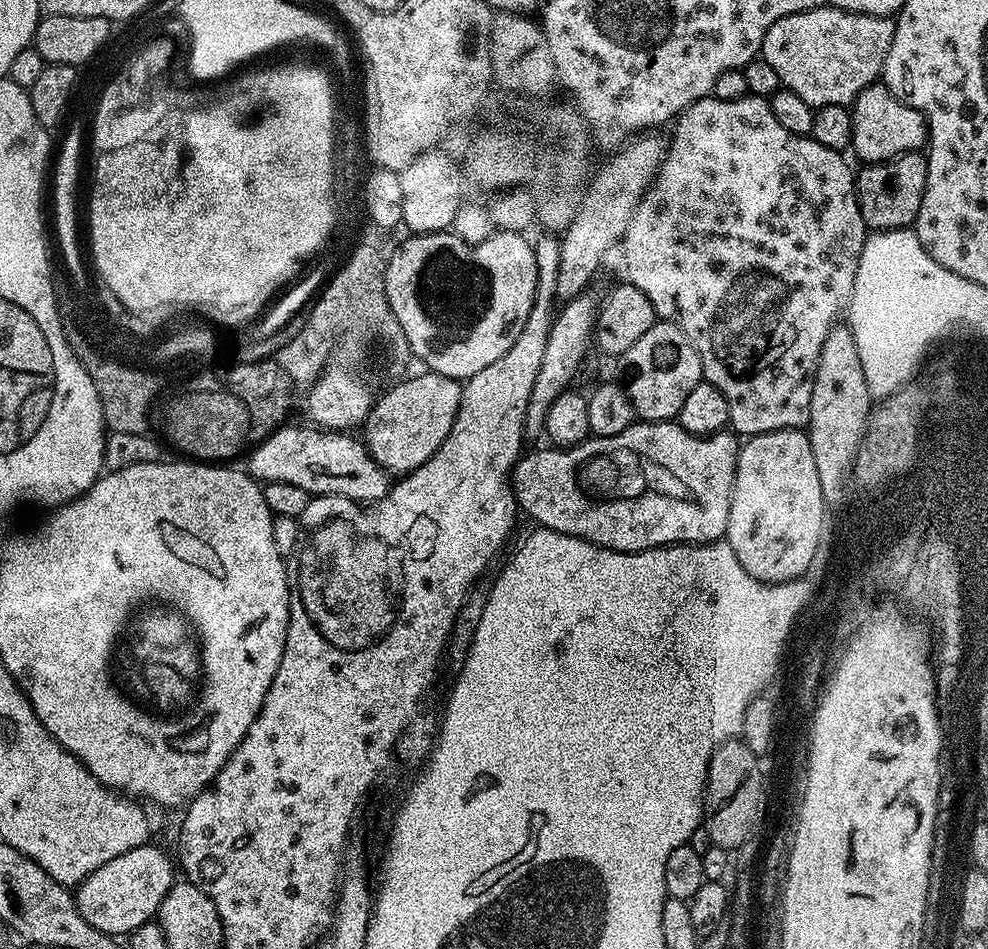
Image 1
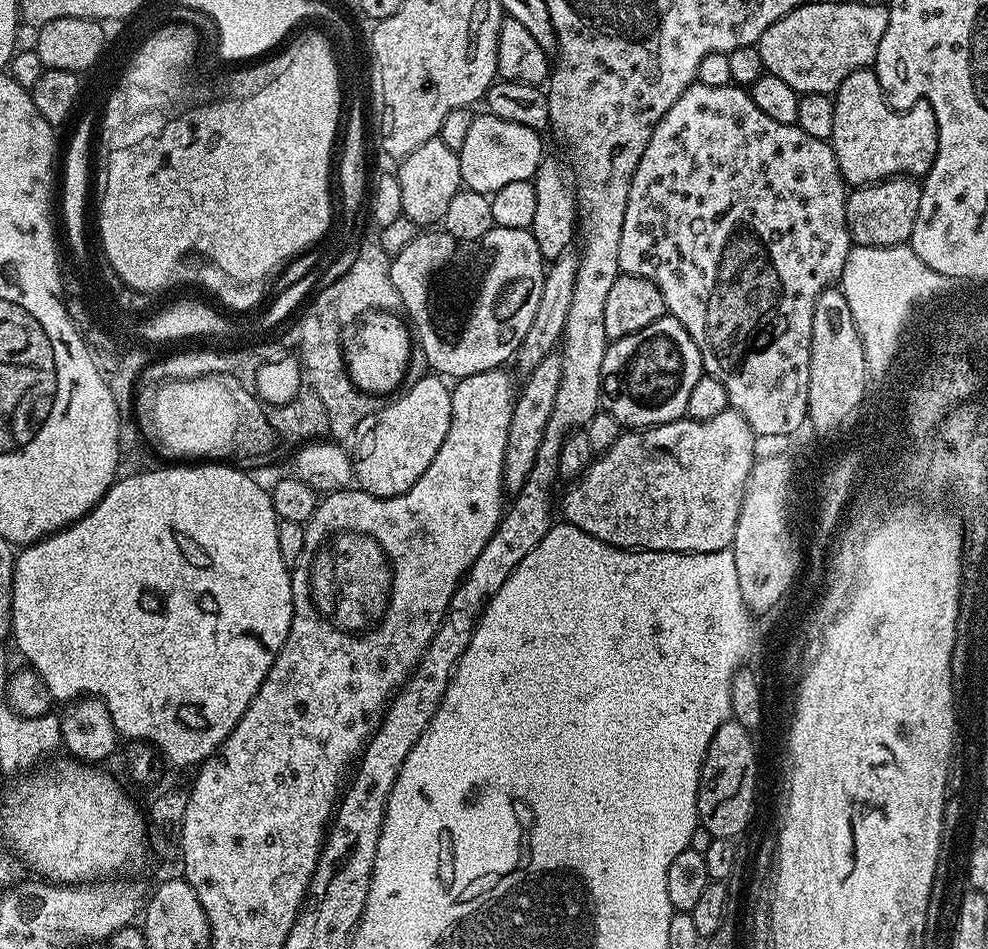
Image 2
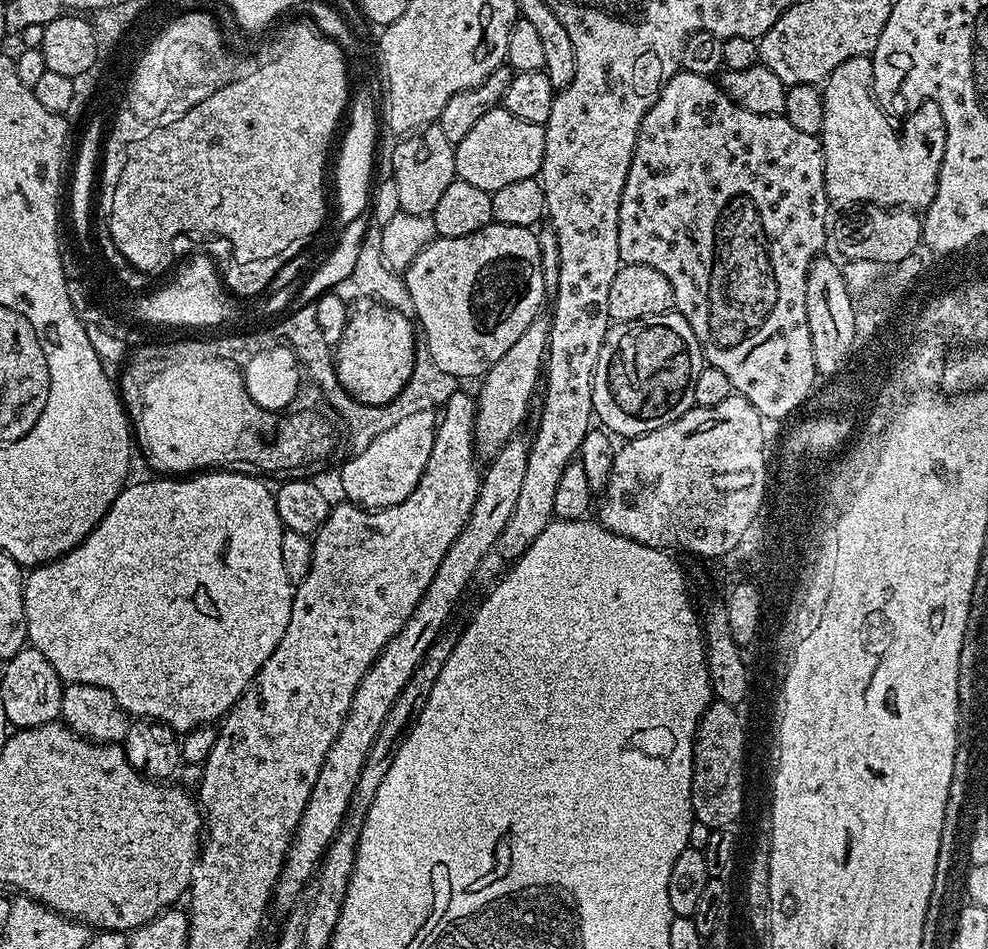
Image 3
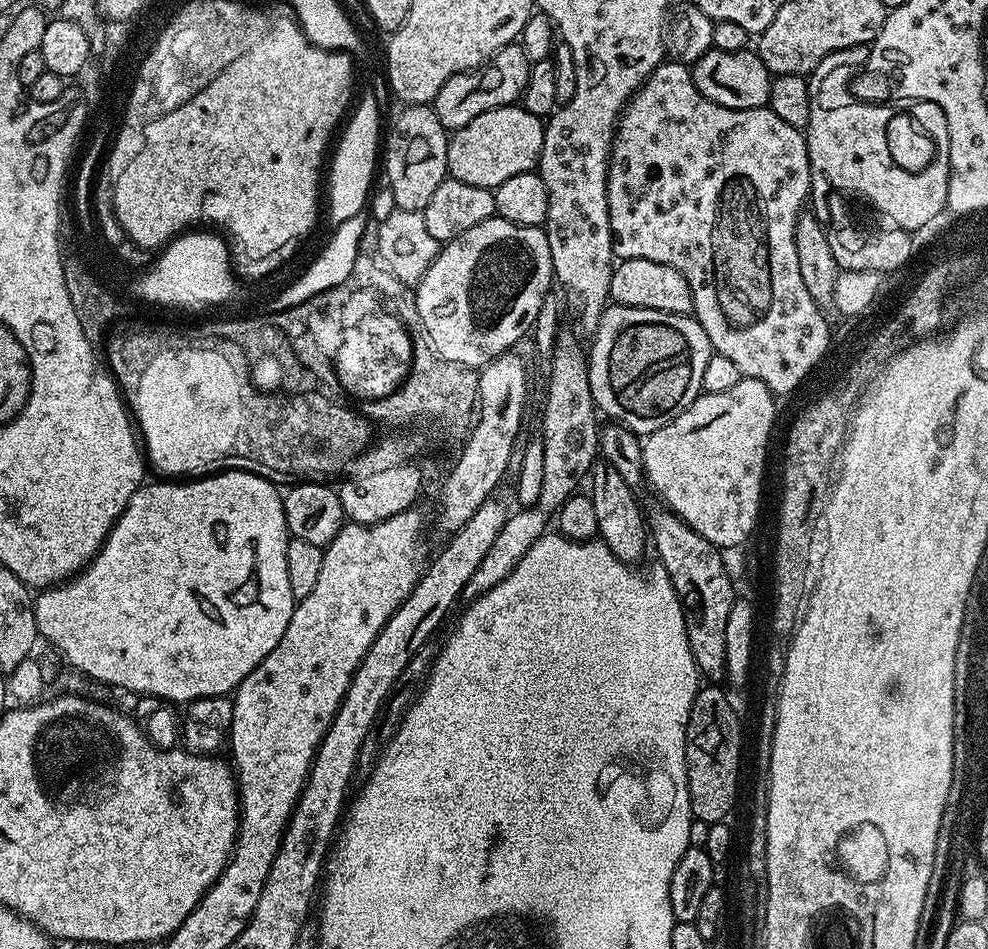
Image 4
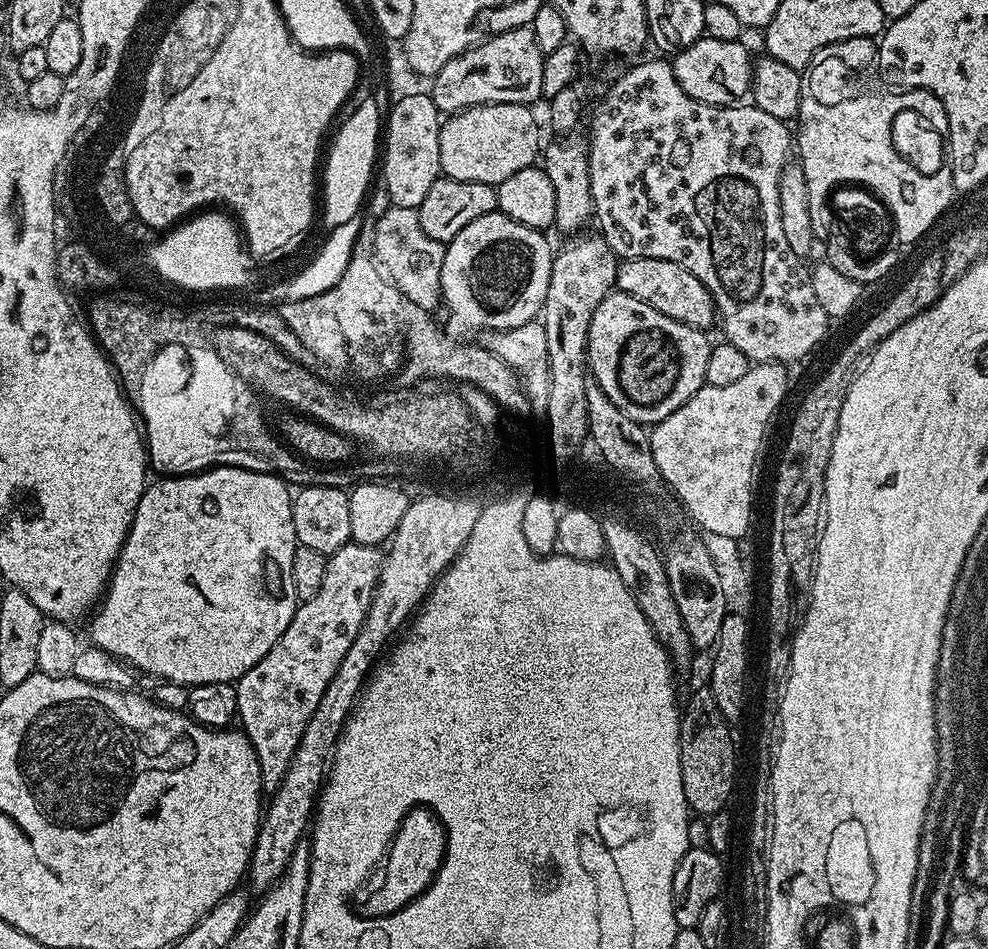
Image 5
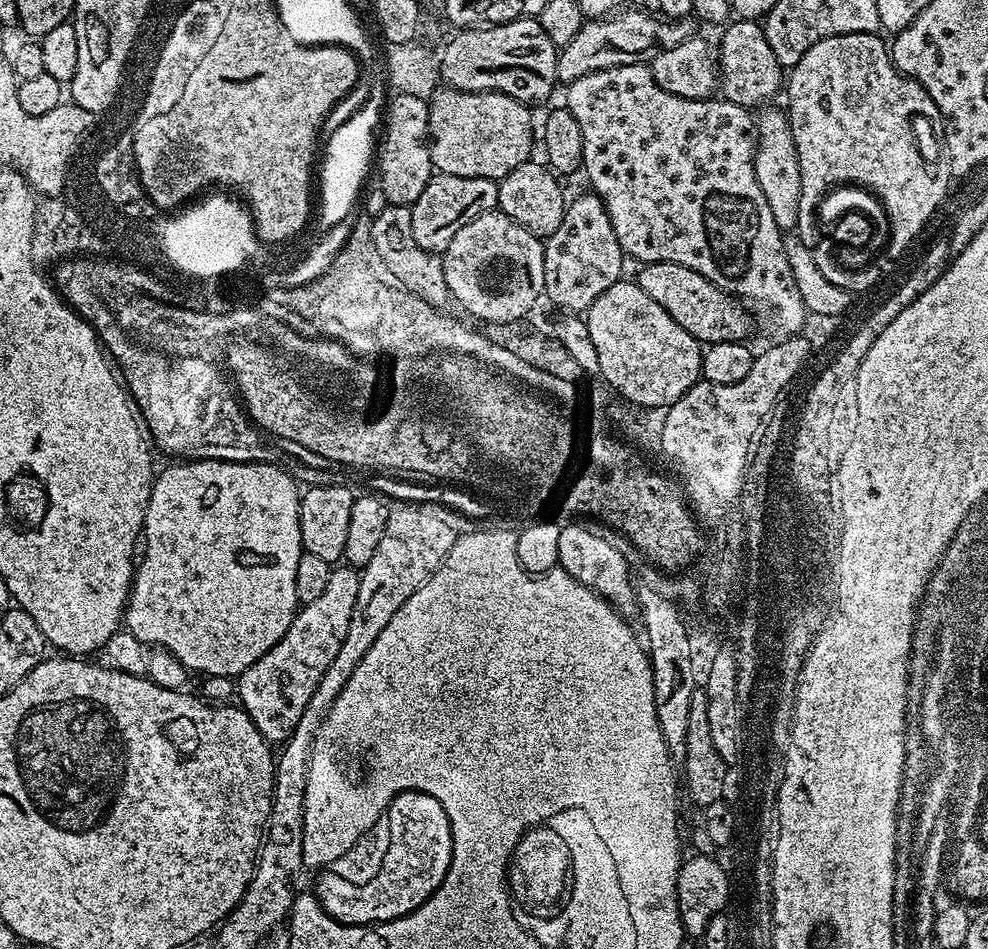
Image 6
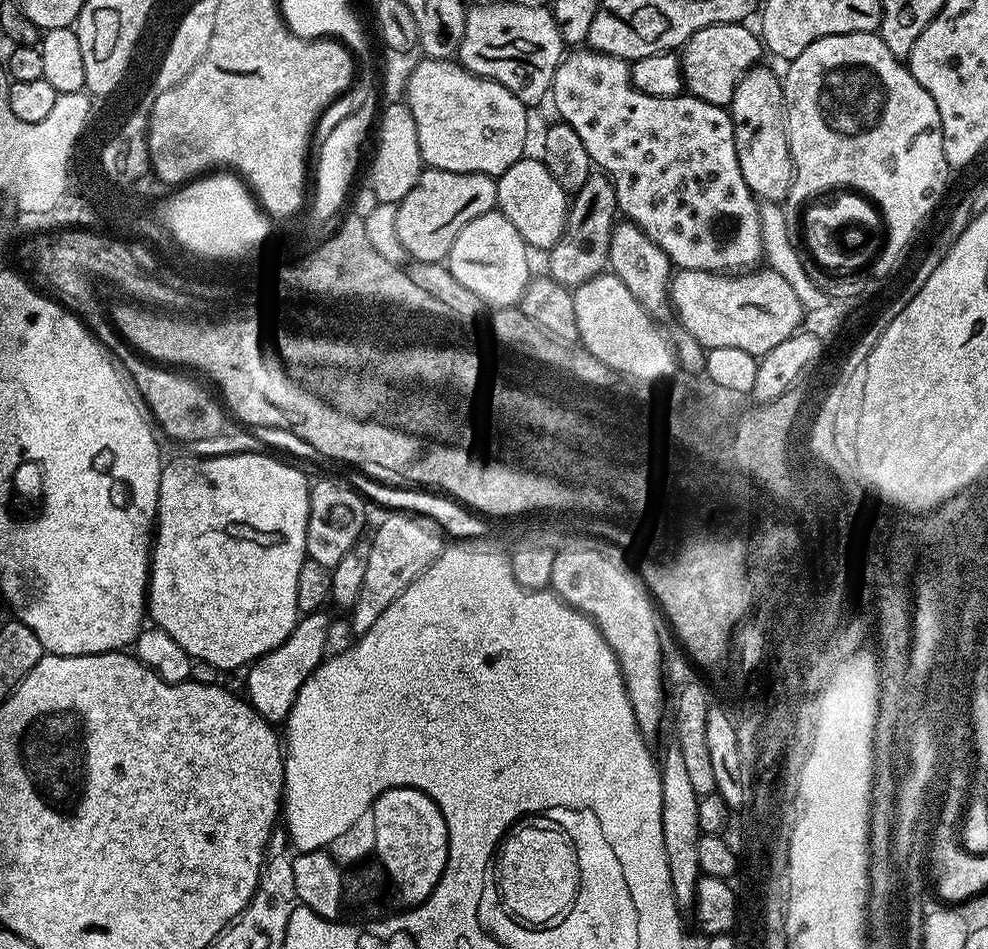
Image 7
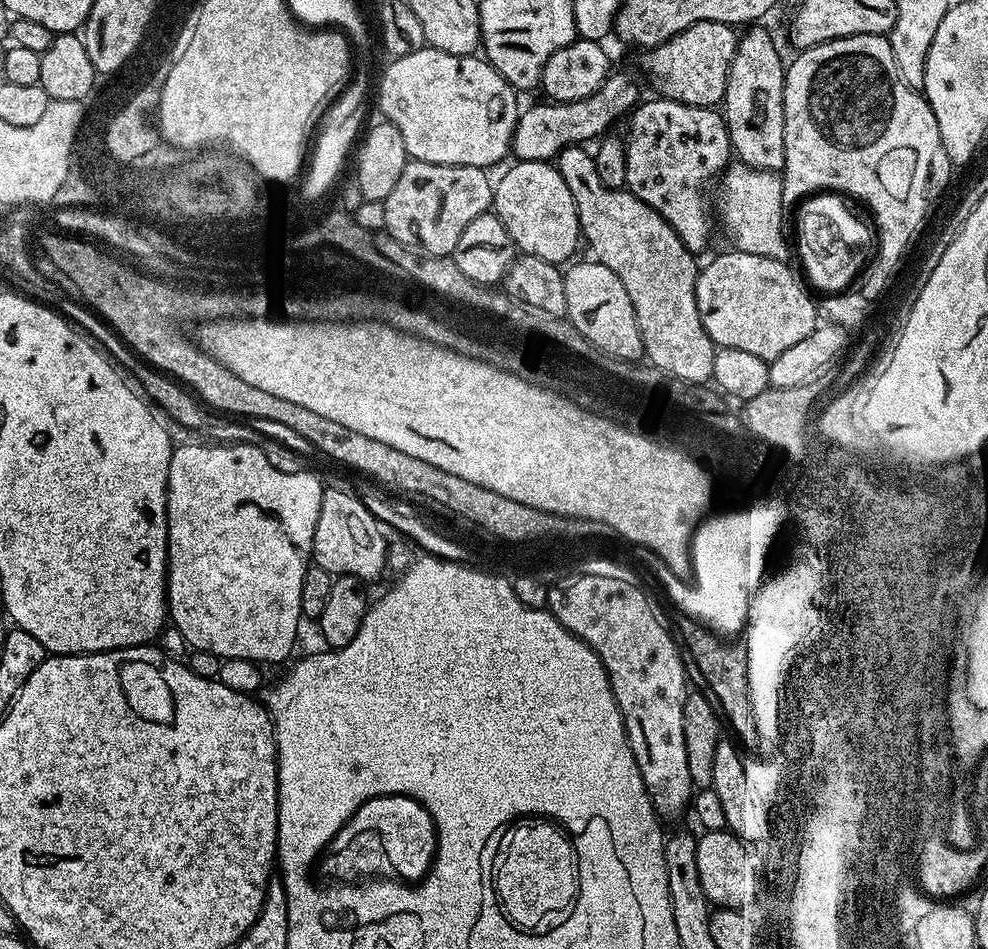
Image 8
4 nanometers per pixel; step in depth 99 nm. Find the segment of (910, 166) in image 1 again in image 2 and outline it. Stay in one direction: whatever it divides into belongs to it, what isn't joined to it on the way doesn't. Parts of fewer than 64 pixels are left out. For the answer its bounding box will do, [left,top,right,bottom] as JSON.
[846,176,921,246]

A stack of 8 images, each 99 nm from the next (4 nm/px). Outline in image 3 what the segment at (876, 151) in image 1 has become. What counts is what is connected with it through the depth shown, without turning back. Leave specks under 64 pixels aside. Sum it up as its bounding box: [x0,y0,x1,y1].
[820,55,946,210]

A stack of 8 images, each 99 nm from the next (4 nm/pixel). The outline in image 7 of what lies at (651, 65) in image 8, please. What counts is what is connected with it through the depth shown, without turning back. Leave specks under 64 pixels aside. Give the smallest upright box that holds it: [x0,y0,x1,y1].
[682,23,762,105]

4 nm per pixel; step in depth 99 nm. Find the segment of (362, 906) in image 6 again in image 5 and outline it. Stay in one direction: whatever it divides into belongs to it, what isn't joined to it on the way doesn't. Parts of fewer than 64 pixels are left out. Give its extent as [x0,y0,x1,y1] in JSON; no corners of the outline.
[368,808,445,914]

